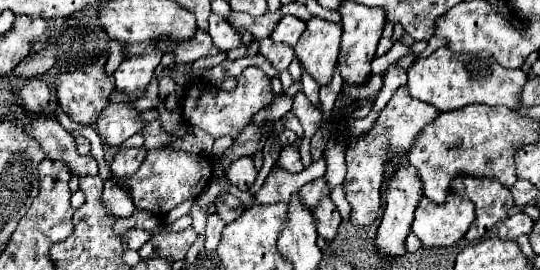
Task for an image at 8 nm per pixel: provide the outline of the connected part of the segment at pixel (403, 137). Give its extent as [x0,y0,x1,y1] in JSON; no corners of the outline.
[344,86,440,226]

